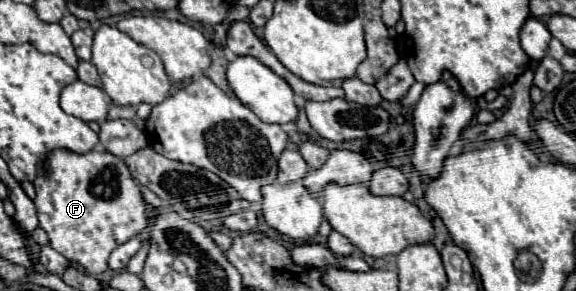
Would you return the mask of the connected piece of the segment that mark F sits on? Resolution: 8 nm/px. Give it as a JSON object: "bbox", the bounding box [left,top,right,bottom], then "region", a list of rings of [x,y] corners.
{"bbox":[33,150,149,274],"region":[[[55,150],[49,154],[49,158],[49,176],[37,176],[33,182],[37,192],[35,208],[39,216],[39,226],[47,232],[51,248],[63,254],[69,262],[81,264],[89,274],[101,274],[109,268],[107,260],[111,250],[147,228],[149,218],[141,190],[137,182],[131,178],[125,162],[111,152],[91,150],[87,154],[73,154],[67,150]]]}

